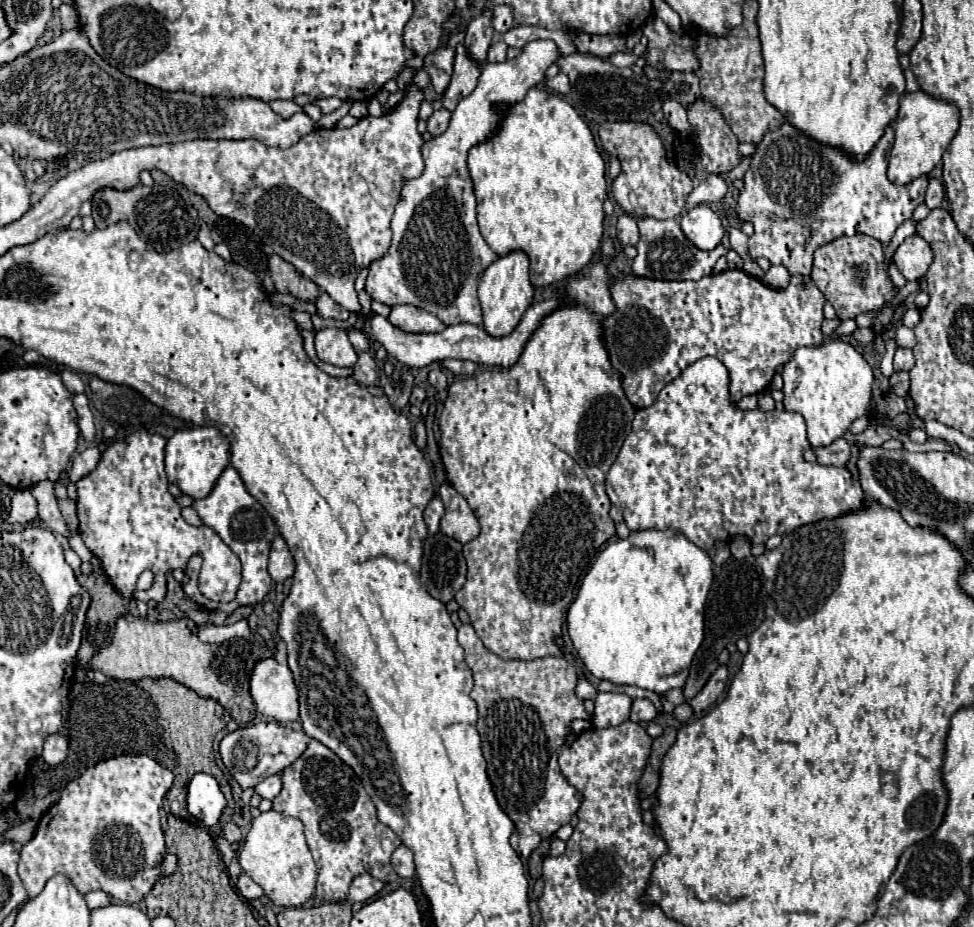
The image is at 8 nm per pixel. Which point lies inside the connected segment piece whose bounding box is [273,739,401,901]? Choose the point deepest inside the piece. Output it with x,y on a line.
346,838

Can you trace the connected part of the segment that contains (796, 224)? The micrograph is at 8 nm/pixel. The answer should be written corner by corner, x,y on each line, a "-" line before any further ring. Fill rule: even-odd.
783,123
779,129
769,131
757,145
757,153
751,157
751,167
745,175
745,189
741,191
735,209
737,219
751,223
755,227
755,233
749,237
751,257
767,257
771,265
783,265
791,275
809,277
815,249
835,241
841,235
863,233
887,245
895,229
905,219
911,219
913,209
923,201
927,189
925,175
911,181
909,185
895,185
887,179
887,155
891,143
893,143
893,129
889,127
883,139
871,151
871,155
863,163
857,163
839,149
821,145
805,137
789,123

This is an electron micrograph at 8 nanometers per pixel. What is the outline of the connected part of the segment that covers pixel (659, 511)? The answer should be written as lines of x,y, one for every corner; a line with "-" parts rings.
703,357
695,363
691,363
687,369
681,371
681,375
667,383
661,393
657,395
657,399
653,401
651,407
639,409
635,413
633,419
633,429
627,435
615,463
609,469
607,475
607,495
611,499
611,503
615,507
619,507
623,511
625,517
625,525
631,531
641,531
641,529
671,529
677,531
681,535
685,535
691,543
695,543
697,547
701,547
703,551
709,551
713,547
715,541
729,541
735,535
745,535
749,537
749,541
753,545
757,543
765,543
771,535
789,535
791,531
795,531
801,525
807,523
817,523
821,519
835,519
847,513
853,513
857,509
861,509
867,503
867,495
861,489
861,485
855,487
853,483
853,475
847,469
841,467
827,467
821,463
807,463
803,459
805,449
809,449
809,441
807,441
807,433
805,433
805,421
799,413
793,411
785,411
785,409
773,409
773,411
761,411
761,409
753,409
753,411
743,411
739,409
729,395
729,371
727,367
717,359
717,357

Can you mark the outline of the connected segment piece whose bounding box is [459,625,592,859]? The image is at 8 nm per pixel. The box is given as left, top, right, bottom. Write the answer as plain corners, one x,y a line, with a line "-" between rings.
471,625
459,627
459,643
465,649
465,661
473,671
473,691
471,699
475,699
479,709
477,731
481,735
483,757
487,761
487,775
493,787
493,793
501,805
501,809
515,823
515,849
527,859
531,851
543,841
553,837
553,833
571,821
575,811
581,805
579,791
563,779
557,765
557,749
565,743
565,739
573,733
571,723
575,719
589,719
592,714
583,709
583,701
575,695
577,671
565,657
541,657
533,661
505,661
491,653
481,639
477,637

